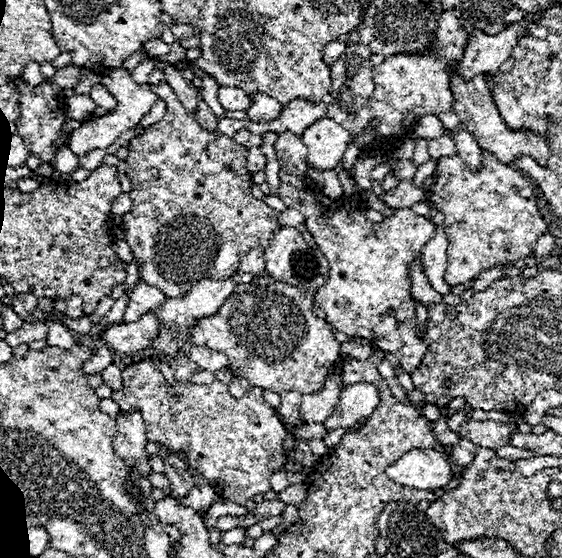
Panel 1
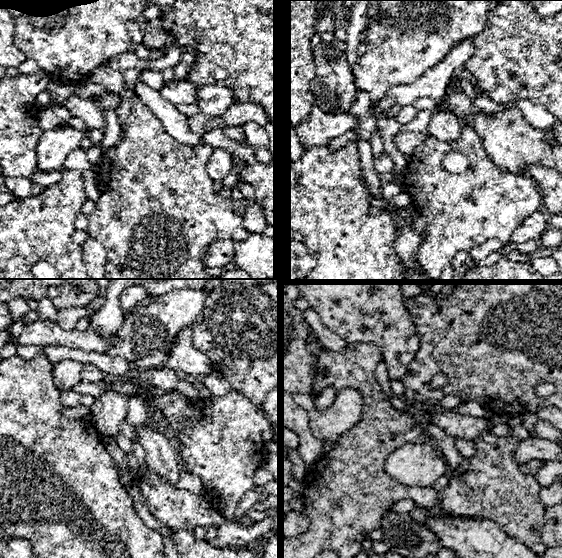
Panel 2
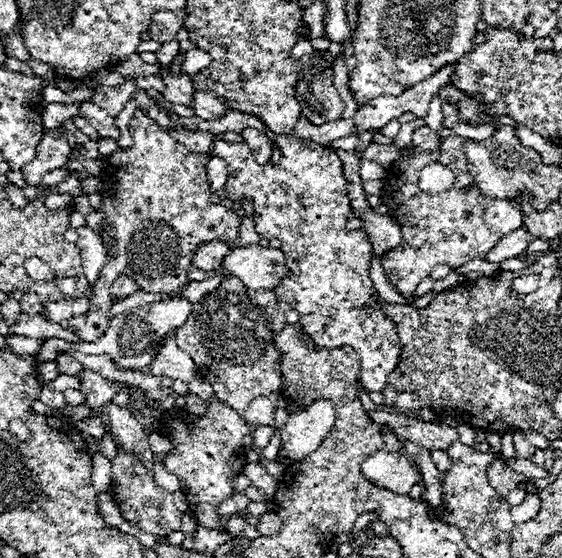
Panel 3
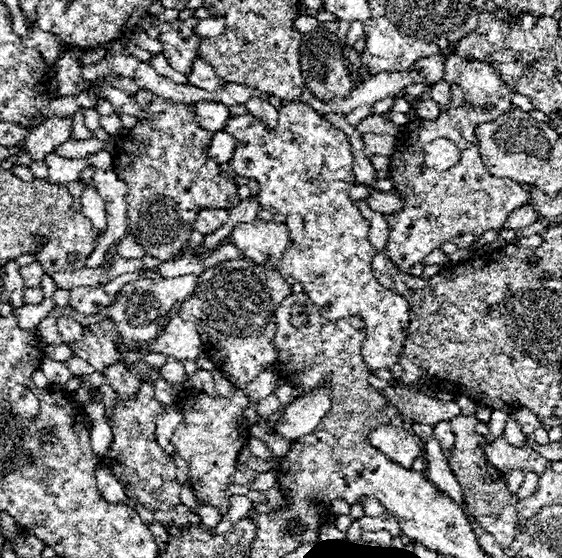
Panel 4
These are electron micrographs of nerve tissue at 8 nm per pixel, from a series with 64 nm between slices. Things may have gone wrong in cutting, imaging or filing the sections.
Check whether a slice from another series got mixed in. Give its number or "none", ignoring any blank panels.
none

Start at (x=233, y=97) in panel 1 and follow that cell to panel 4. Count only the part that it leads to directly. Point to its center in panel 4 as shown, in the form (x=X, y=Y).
(x=179, y=51)

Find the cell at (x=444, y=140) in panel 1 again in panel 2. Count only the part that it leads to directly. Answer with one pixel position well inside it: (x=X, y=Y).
(x=406, y=141)

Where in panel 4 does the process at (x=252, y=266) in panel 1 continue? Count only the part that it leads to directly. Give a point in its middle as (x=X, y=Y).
(x=207, y=220)

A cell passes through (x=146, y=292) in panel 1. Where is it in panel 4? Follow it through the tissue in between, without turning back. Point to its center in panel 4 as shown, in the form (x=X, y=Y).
(x=129, y=249)

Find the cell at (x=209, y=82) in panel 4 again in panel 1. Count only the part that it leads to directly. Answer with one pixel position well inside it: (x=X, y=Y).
(x=263, y=108)

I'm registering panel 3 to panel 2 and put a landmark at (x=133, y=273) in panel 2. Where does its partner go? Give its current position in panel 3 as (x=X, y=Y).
(x=127, y=276)

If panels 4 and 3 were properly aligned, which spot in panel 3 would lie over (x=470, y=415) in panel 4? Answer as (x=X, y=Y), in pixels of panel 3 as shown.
(x=467, y=438)

